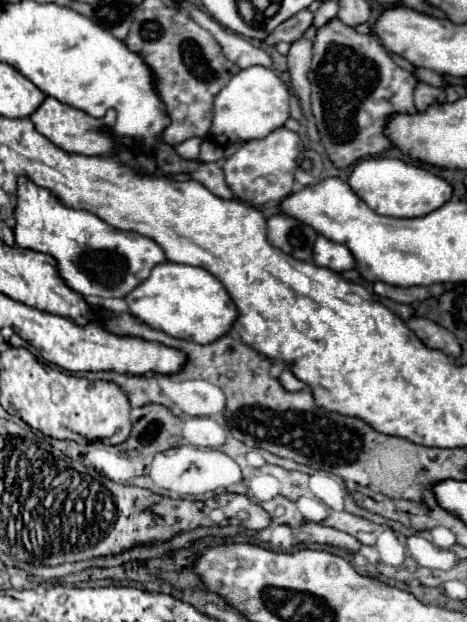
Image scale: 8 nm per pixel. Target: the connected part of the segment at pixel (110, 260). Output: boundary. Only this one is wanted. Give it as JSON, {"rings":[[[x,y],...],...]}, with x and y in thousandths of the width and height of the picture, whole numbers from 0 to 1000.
{"rings":[[[56,286],[39,293],[34,325],[34,392],[116,412],[141,457],[184,479],[266,479],[321,444],[334,424],[355,418],[330,386],[291,373],[248,370],[188,338],[141,334],[99,302]]]}

